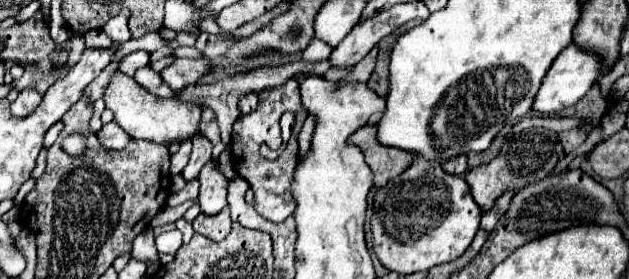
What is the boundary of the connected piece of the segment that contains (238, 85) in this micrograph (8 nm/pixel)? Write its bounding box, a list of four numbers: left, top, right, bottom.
[177,61,331,145]

